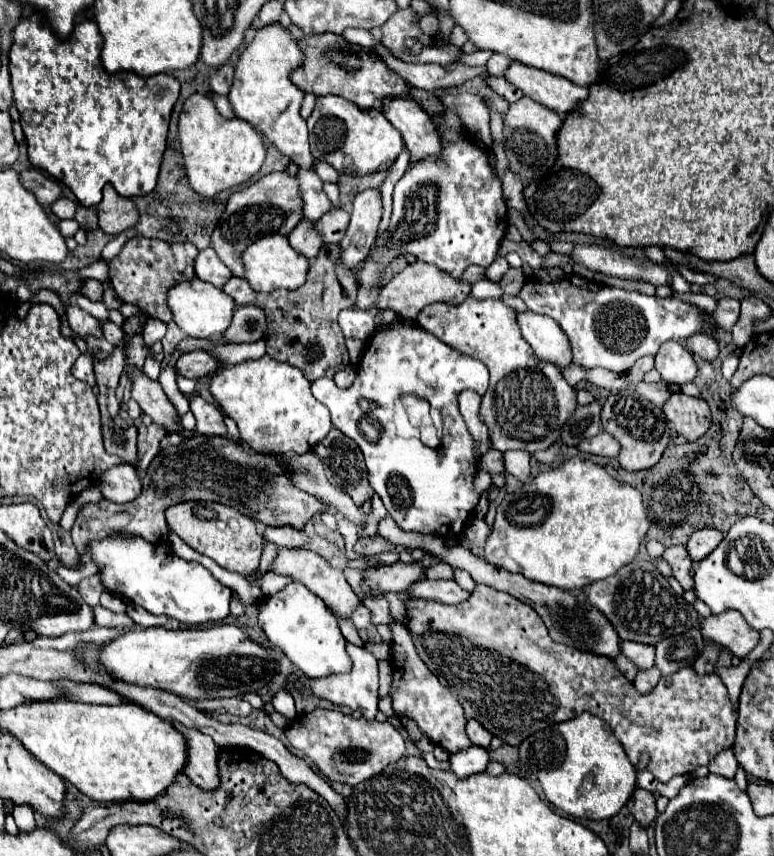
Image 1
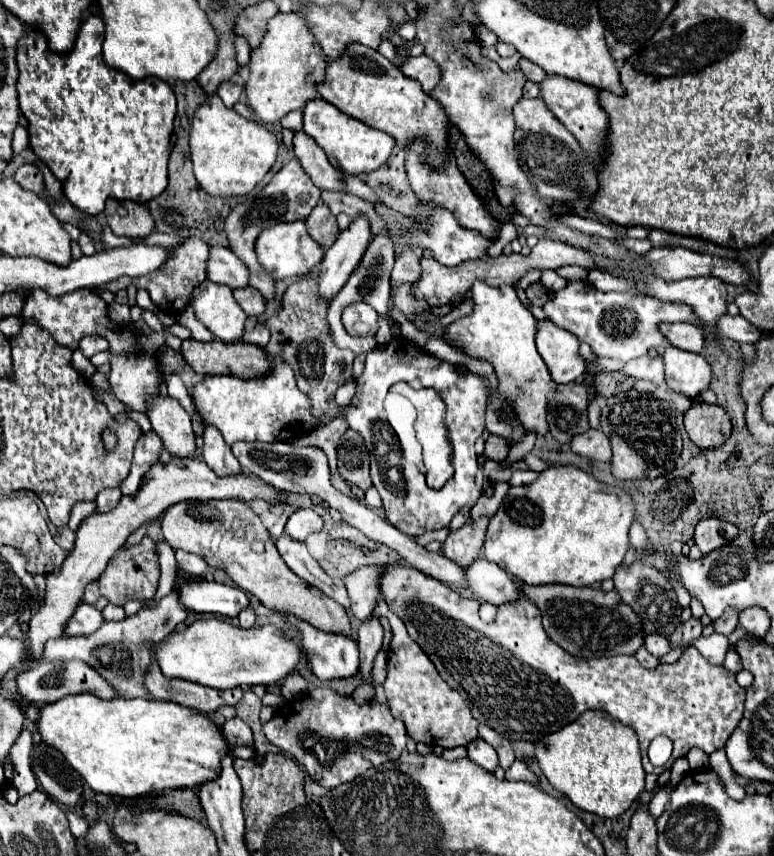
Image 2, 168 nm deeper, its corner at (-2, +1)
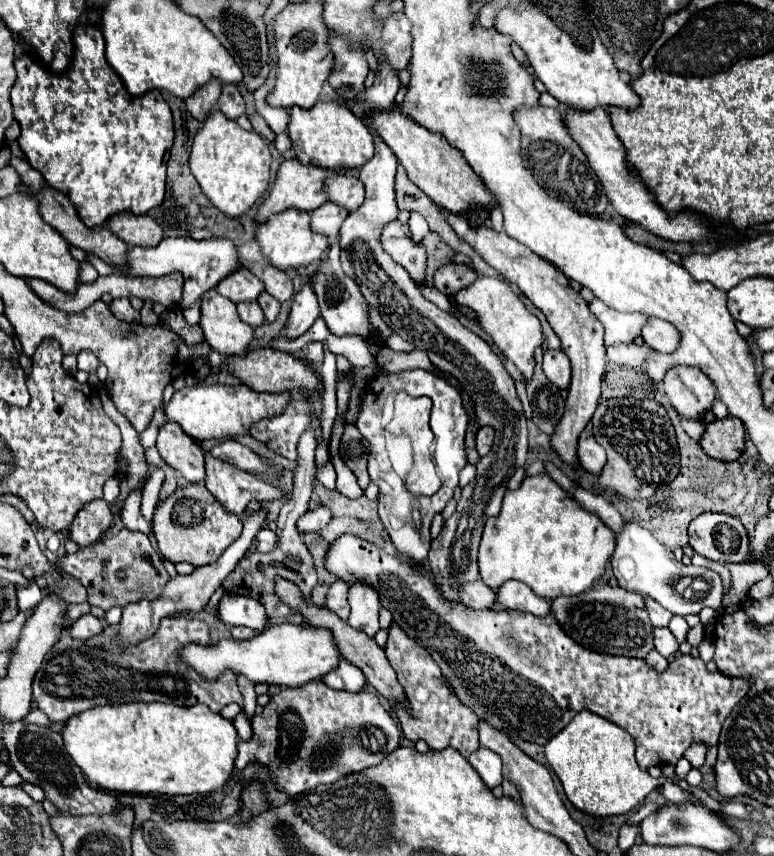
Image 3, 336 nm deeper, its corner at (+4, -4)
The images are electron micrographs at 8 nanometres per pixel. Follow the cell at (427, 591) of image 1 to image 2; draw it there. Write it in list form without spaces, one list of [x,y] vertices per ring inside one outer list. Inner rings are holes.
[[[482,555],[476,557],[466,569],[466,589],[482,601],[500,605],[520,597],[516,579],[510,579],[506,571],[496,567],[496,563],[486,561]]]

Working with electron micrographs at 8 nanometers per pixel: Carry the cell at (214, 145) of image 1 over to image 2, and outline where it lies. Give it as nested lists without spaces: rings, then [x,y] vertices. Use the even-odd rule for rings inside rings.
[[[210,95],[196,109],[190,131],[190,153],[196,181],[208,195],[248,195],[272,169],[276,151],[278,141],[262,123],[244,119],[234,109],[228,109],[224,103],[220,103],[218,95]]]

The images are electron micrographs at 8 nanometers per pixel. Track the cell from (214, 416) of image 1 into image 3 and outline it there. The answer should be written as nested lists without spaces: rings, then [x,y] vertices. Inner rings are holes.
[[[206,454],[206,488],[216,496],[226,512],[244,514],[250,500],[284,500],[286,492],[268,484],[254,474],[248,474],[228,462],[214,460]]]

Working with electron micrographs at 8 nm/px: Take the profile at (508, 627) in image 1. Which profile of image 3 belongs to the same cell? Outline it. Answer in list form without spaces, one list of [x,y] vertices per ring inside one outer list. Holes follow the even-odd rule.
[[[342,534],[328,546],[324,568],[344,582],[354,580],[354,576],[366,576],[370,584],[374,582],[382,606],[392,612],[394,622],[408,636],[418,640],[430,652],[434,662],[442,668],[446,680],[452,684],[454,694],[462,698],[462,704],[472,708],[478,718],[490,720],[490,724],[502,728],[504,732],[510,732],[512,726],[512,730],[528,742],[546,744],[572,720],[576,712],[588,710],[624,728],[634,738],[636,760],[644,770],[666,762],[676,764],[692,742],[704,742],[706,746],[718,744],[722,722],[734,704],[738,704],[738,700],[742,700],[742,696],[750,690],[750,682],[746,678],[740,680],[720,672],[708,672],[704,662],[692,656],[680,656],[672,660],[664,672],[656,672],[646,660],[592,652],[572,640],[552,614],[538,618],[520,610],[478,612],[460,604],[450,604],[438,596],[430,578],[414,572],[410,564],[400,560],[396,554],[388,554],[376,544],[354,534]]]

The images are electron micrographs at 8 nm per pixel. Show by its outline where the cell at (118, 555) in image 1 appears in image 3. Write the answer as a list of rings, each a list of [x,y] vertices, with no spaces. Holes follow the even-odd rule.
[[[226,594],[220,600],[220,606],[218,606],[218,618],[224,624],[248,626],[256,632],[262,632],[268,626],[266,610],[262,608],[262,604],[258,604],[256,600],[250,600],[248,596],[230,596],[230,594]]]

